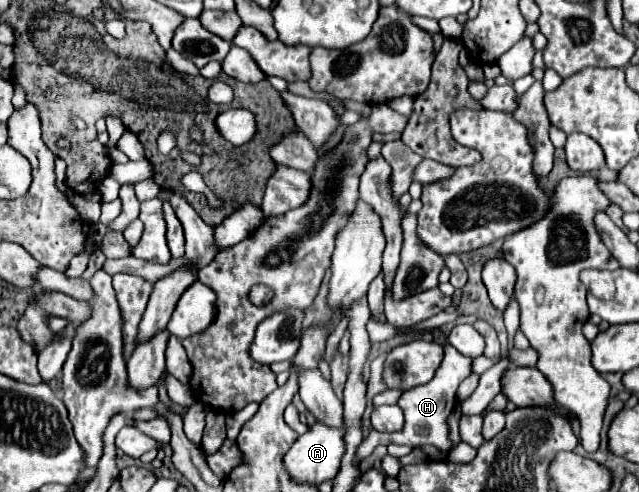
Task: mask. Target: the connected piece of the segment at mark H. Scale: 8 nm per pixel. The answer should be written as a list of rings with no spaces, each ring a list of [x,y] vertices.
[[[445,344],[445,356],[443,356],[443,362],[437,368],[433,380],[429,380],[425,386],[415,386],[415,388],[407,390],[399,398],[399,406],[403,410],[407,410],[403,430],[393,432],[393,434],[385,434],[373,429],[369,436],[361,442],[361,448],[357,448],[357,464],[361,464],[379,444],[405,444],[411,448],[417,448],[421,444],[431,444],[447,454],[453,448],[453,442],[449,438],[447,418],[457,406],[457,388],[469,374],[471,374],[471,358],[457,352],[451,344]]]

